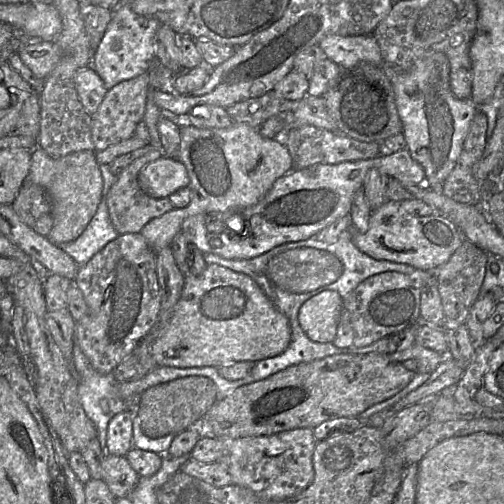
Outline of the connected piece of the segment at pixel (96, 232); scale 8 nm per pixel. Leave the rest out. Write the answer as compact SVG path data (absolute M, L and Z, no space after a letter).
M101 164L99 167L103 177L103 190L95 215L76 240L57 245L80 266L88 263L95 254L119 235L111 222L107 205L108 192L119 176L111 172L108 164Z

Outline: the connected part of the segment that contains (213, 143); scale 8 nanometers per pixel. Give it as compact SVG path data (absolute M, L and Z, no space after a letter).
M183 121L181 125L181 144L177 159L181 161L190 178L191 201L185 208L175 208L149 221L141 233L151 249L156 253L171 247L175 236L181 232L183 221L194 215L213 211L228 211L249 207L258 203L271 189L274 182L293 170L291 155L281 139L265 138L246 123L233 123L228 128L197 128Z

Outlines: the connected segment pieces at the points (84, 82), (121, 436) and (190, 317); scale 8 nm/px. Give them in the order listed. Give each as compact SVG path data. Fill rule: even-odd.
M90 65L76 74L75 86L81 103L87 113L92 117L98 110L108 89Z
M124 411L110 421L105 445L106 454L125 456L133 447L133 414Z
M208 264L201 275L188 275L184 282L170 323L152 346L152 356L158 367L220 368L236 362L257 362L277 356L289 346L291 328L288 318L273 305L250 276Z

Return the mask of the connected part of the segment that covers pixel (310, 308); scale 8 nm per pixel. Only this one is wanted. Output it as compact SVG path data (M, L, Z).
M334 290L322 291L306 300L298 320L308 338L315 342L333 342L343 306L343 297Z

